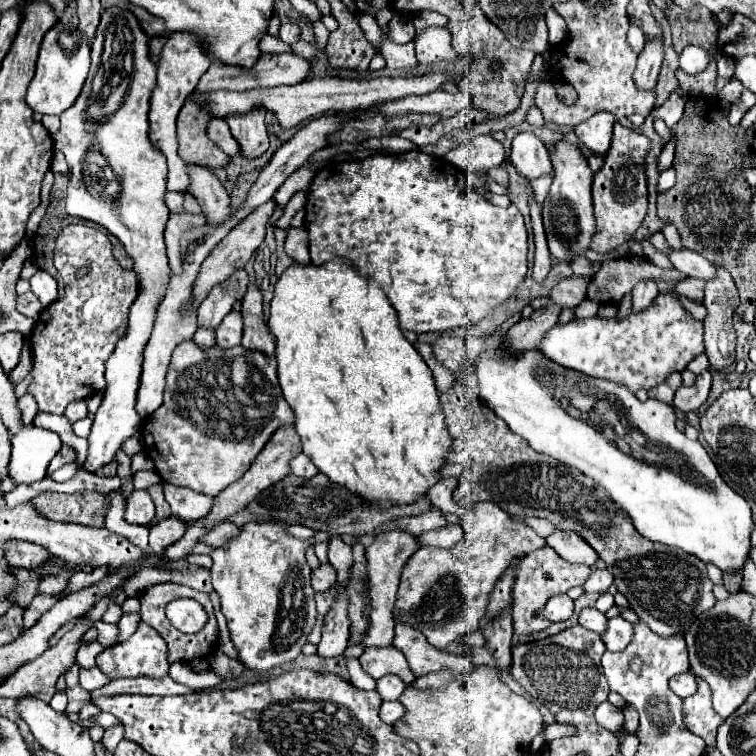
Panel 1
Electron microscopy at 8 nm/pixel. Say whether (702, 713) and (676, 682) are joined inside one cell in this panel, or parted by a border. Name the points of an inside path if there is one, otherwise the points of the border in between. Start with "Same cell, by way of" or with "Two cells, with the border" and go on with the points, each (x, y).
Two cells, with the border (683, 699), (686, 699), (688, 696), (691, 696), (692, 694), (696, 693), (697, 682), (695, 676)

